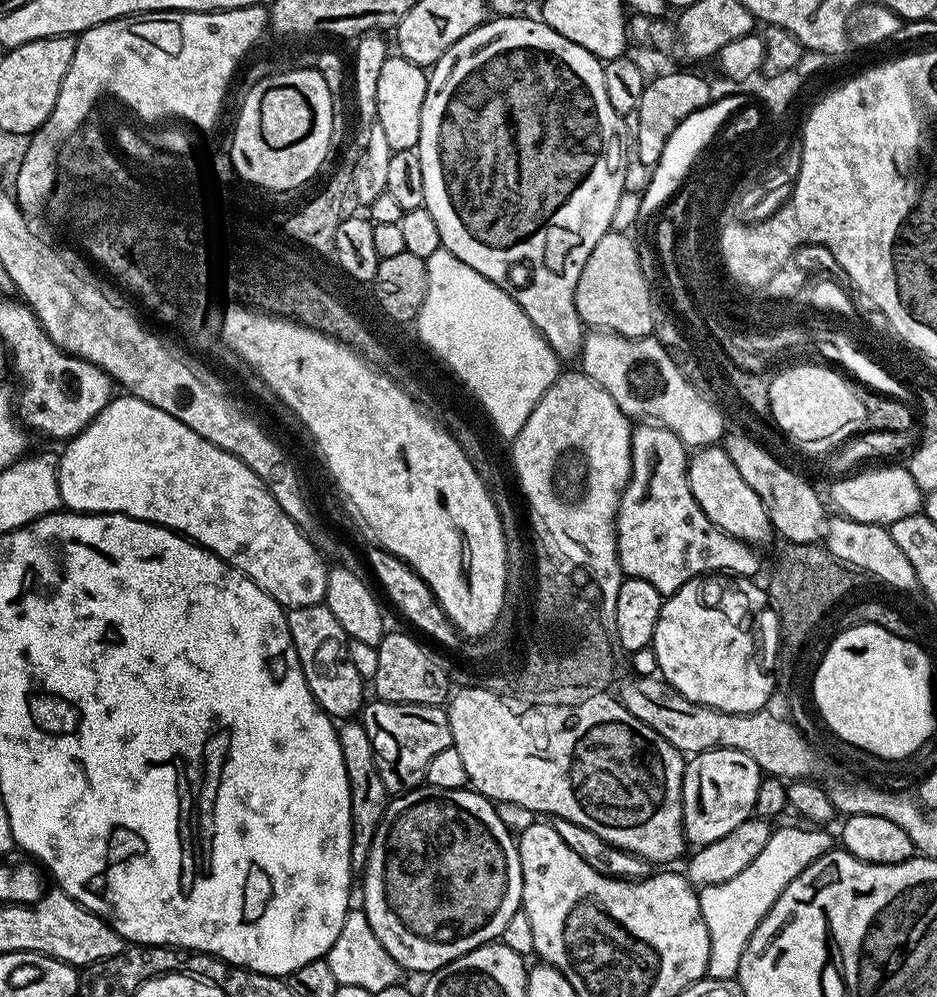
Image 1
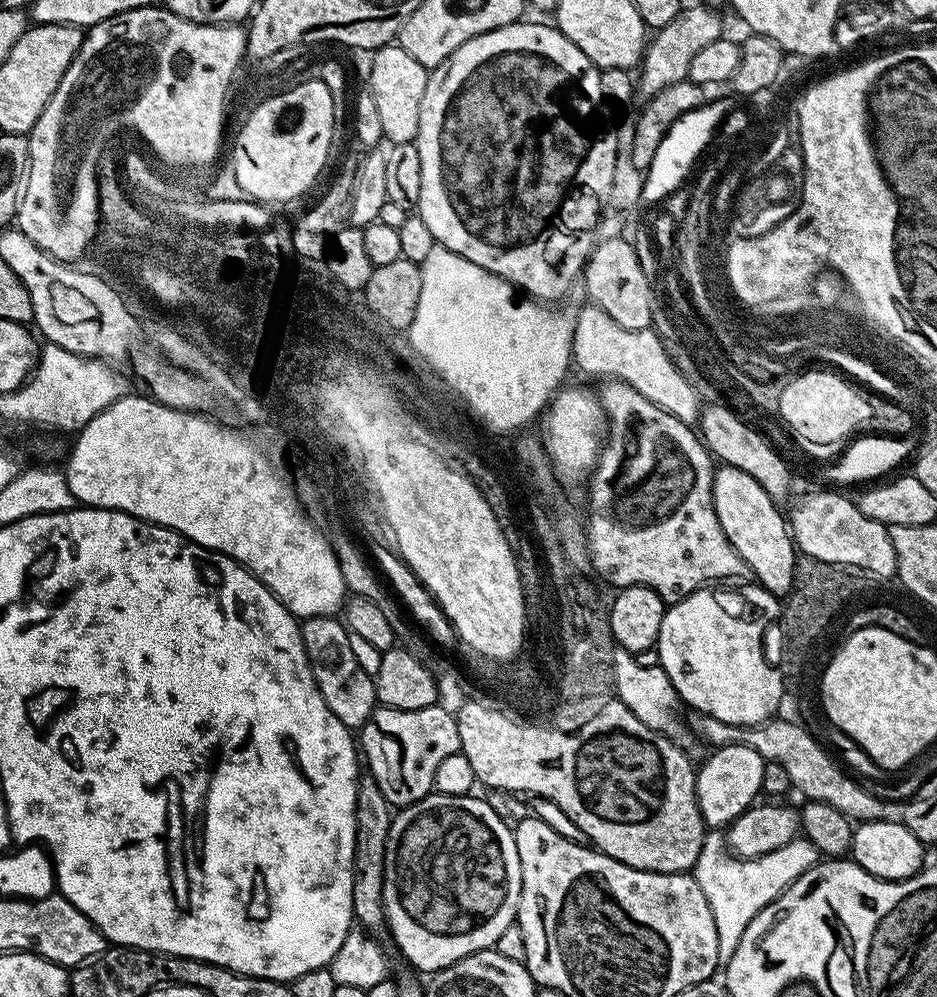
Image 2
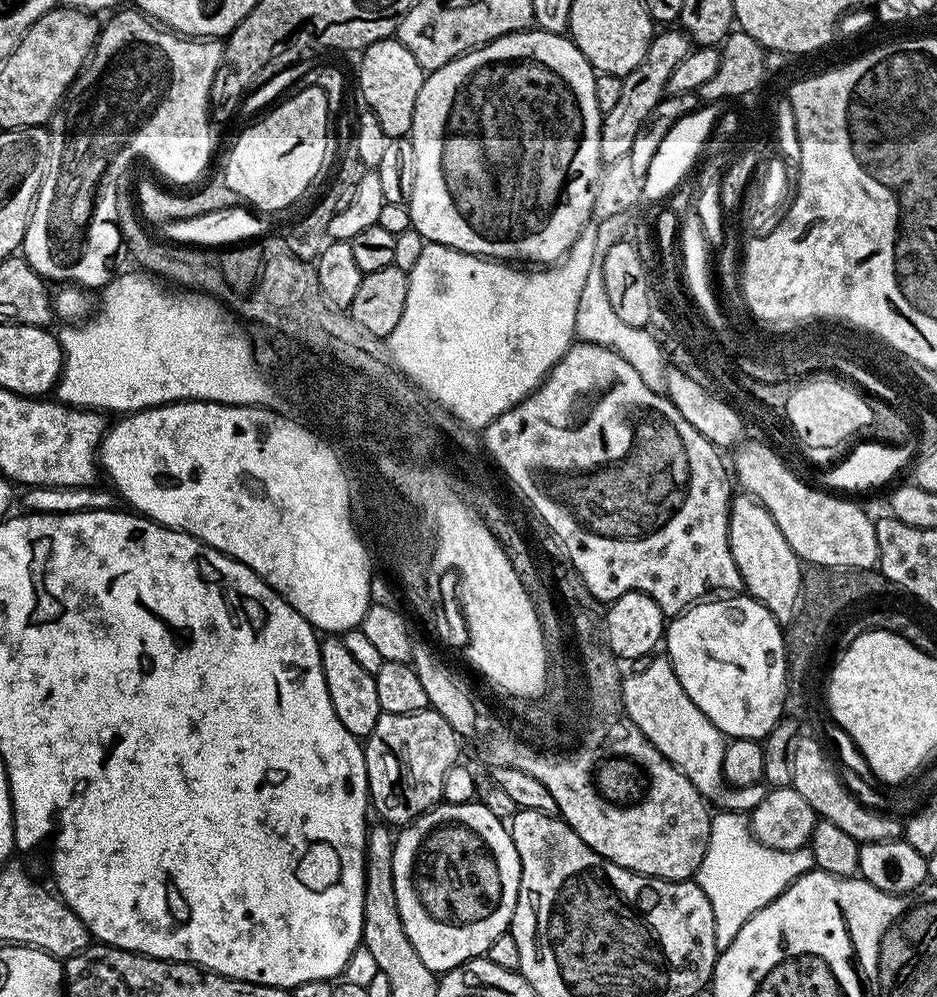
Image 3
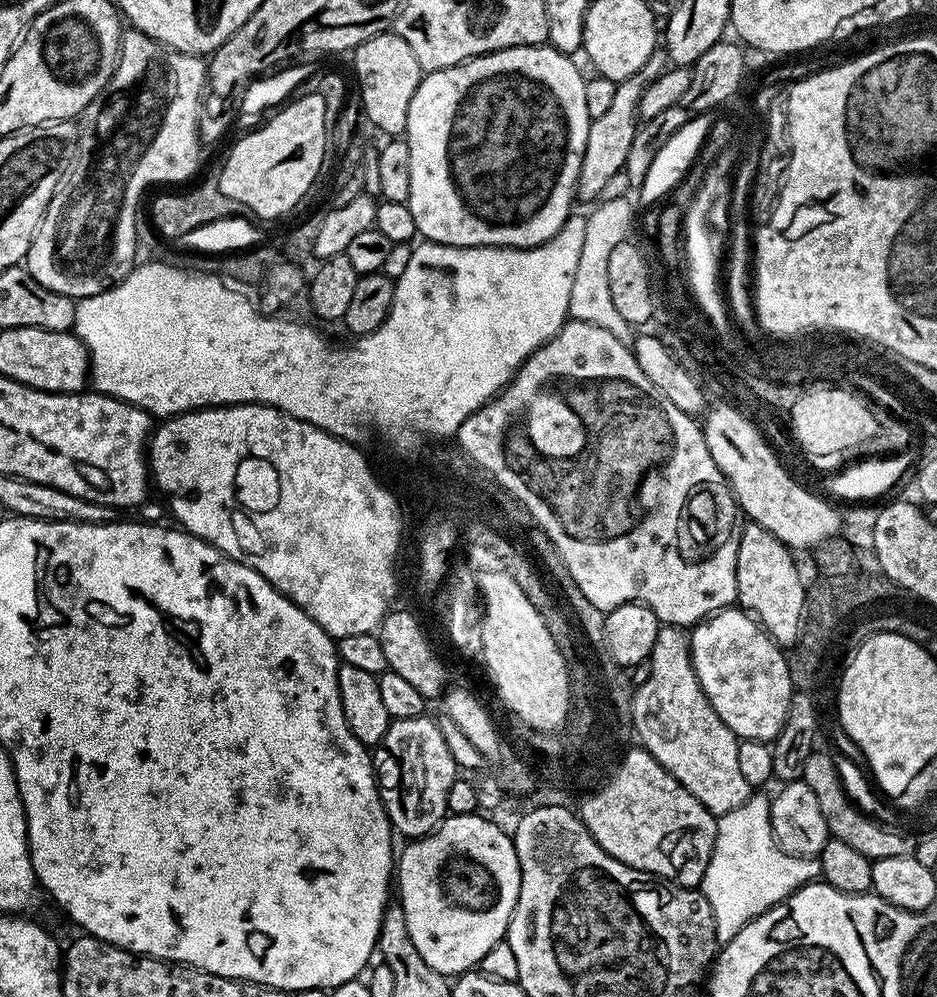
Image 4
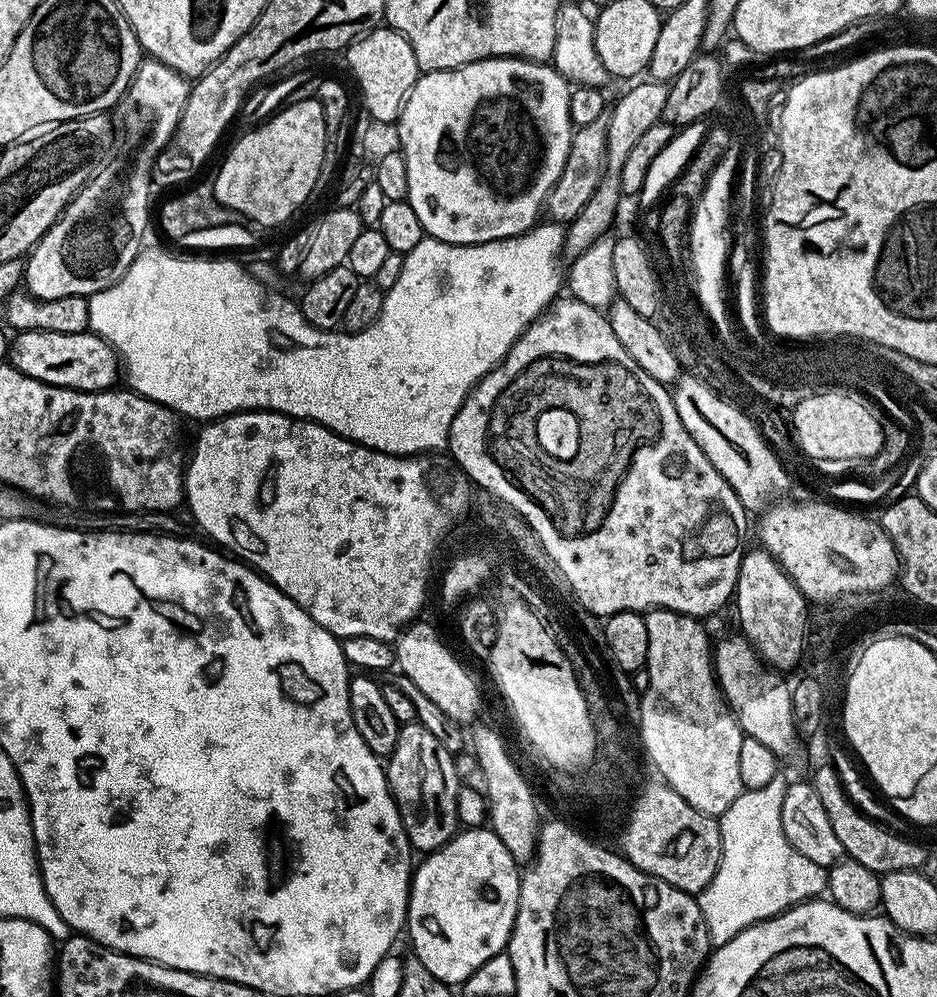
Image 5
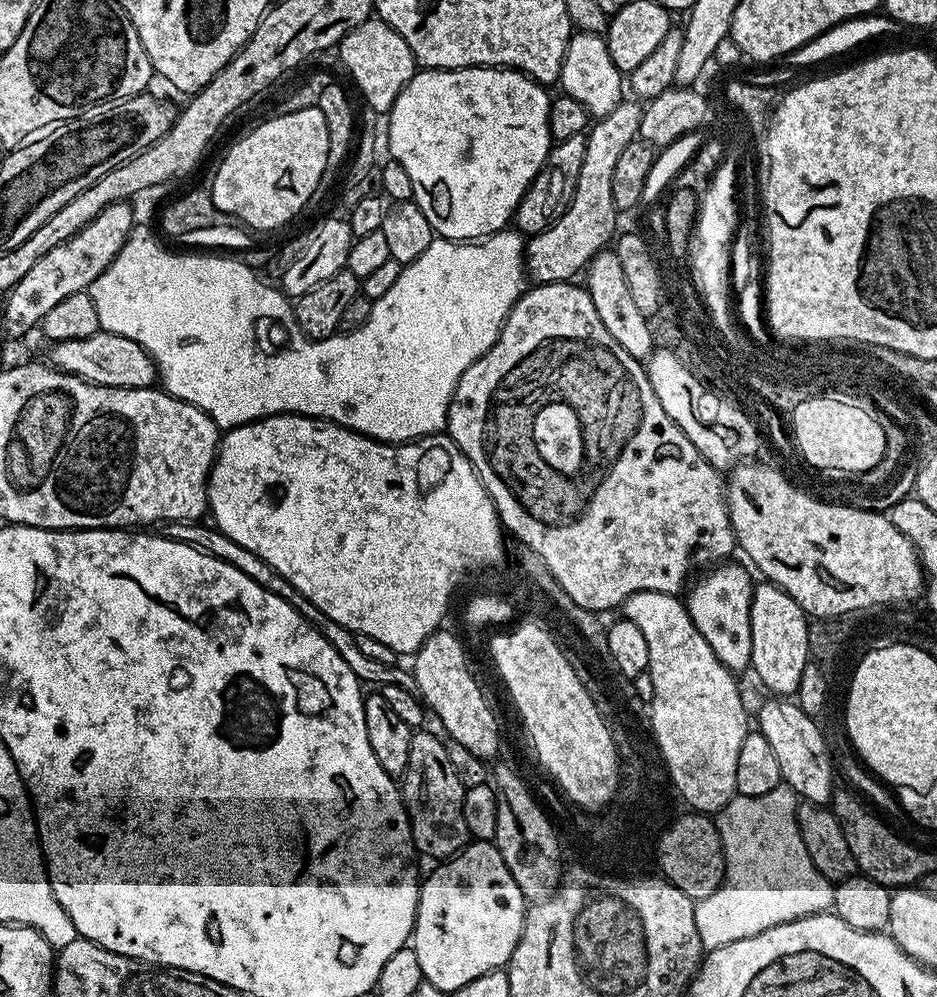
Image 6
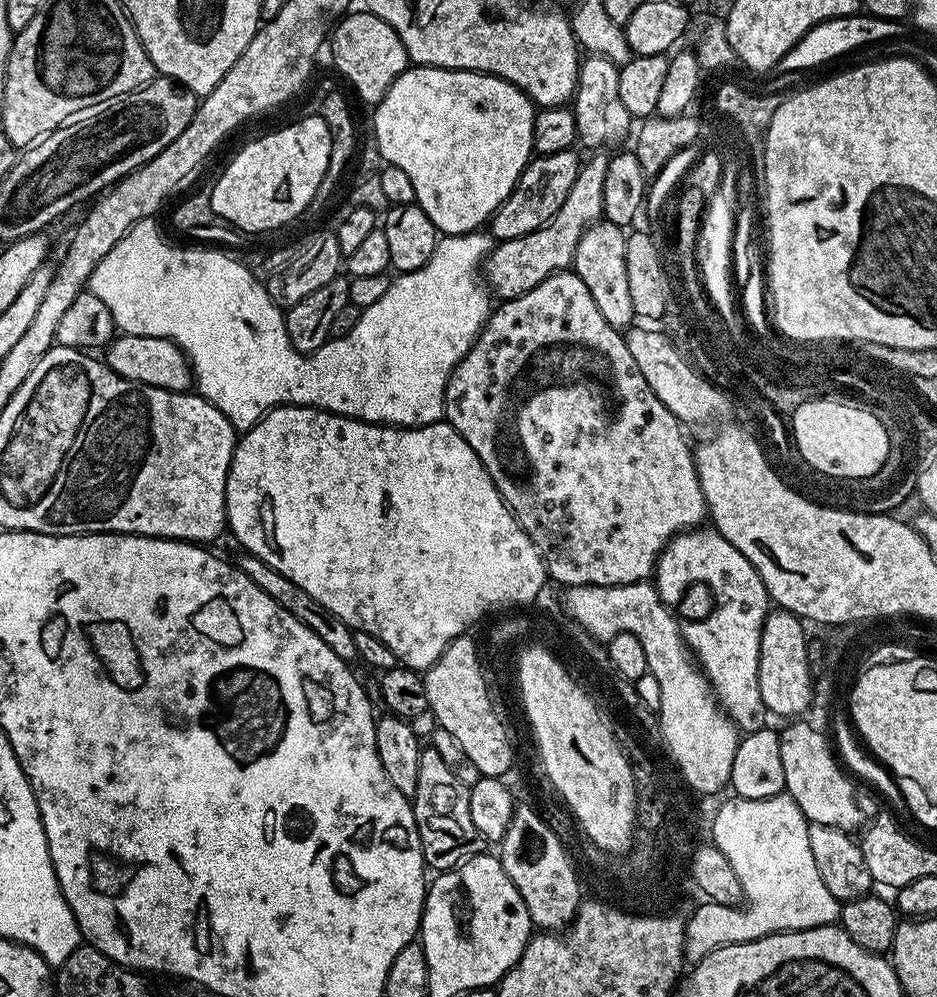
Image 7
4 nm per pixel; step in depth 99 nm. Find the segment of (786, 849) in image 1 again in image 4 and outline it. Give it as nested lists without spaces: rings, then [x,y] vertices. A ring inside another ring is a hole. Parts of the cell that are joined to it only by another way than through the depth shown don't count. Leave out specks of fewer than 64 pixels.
[[[753,794],[742,806],[730,810],[716,822],[714,854],[706,866],[702,891],[714,914],[717,945],[729,944],[739,932],[763,912],[769,912],[797,888],[820,876],[819,859],[791,856],[778,846],[772,833],[772,801]]]

